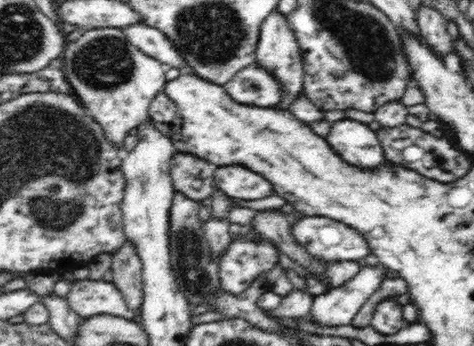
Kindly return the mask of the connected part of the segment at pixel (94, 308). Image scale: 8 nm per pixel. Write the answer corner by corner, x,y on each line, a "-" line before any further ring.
106,277
101,280
74,281
66,295
71,310
83,319
98,314
127,319
135,318
135,312
127,308
121,291

